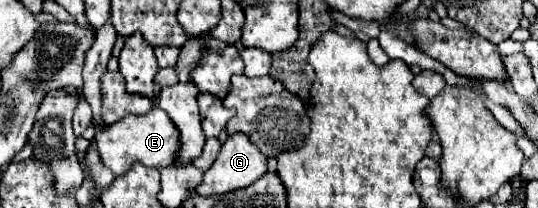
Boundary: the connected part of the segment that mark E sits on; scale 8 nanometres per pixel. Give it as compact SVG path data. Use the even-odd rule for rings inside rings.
M157 105L147 115L127 115L121 121L105 127L105 131L97 133L97 147L103 155L103 163L115 173L127 173L135 163L143 163L145 167L167 167L175 163L179 157L179 129L171 121L171 117Z

